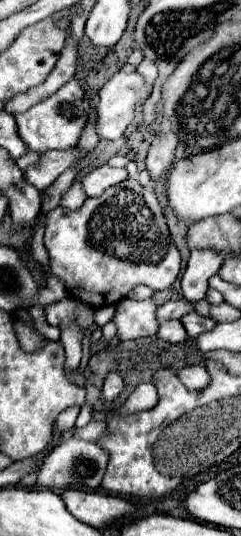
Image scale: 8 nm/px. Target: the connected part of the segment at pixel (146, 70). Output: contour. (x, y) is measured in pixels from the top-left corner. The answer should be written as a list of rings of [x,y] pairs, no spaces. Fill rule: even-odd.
[[[143,59],[141,61],[141,65],[137,67],[137,71],[145,77],[145,81],[147,83],[151,83],[153,85],[153,81],[157,79],[157,65],[153,63],[153,61],[147,61],[147,59]]]

